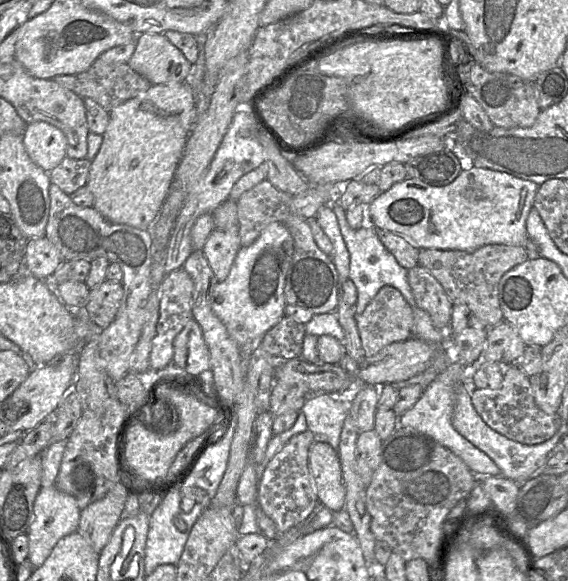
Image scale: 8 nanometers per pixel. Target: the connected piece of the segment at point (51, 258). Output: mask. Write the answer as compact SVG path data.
M46 236L28 241L24 259L31 275L45 281L51 280L64 262L60 251Z

